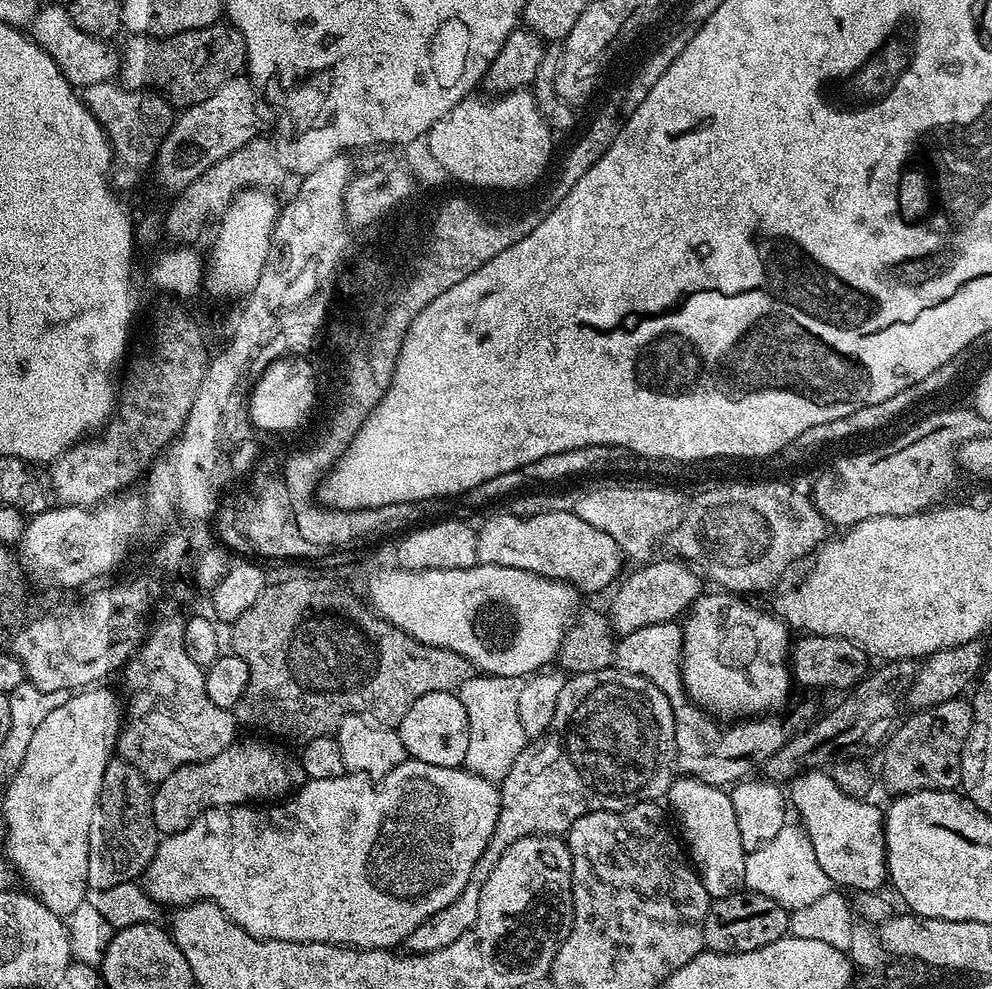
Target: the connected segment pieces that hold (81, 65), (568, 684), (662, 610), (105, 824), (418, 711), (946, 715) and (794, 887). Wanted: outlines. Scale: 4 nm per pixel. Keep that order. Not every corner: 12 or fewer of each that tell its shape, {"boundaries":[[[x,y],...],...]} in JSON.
{"boundaries":[[[45,3],[30,35],[77,90],[112,80],[119,51]],[[615,666],[565,679],[533,752],[499,781],[494,834],[409,953],[476,925],[524,836],[667,797],[676,709]],[[679,558],[641,563],[619,581],[617,637],[683,617],[702,595]],[[106,766],[89,889],[143,877],[158,843],[149,781]],[[456,692],[422,694],[398,731],[411,759],[463,765],[470,742]],[[971,703],[913,711],[883,745],[892,794],[959,789]],[[786,826],[744,857],[744,888],[801,908],[833,891]]]}

